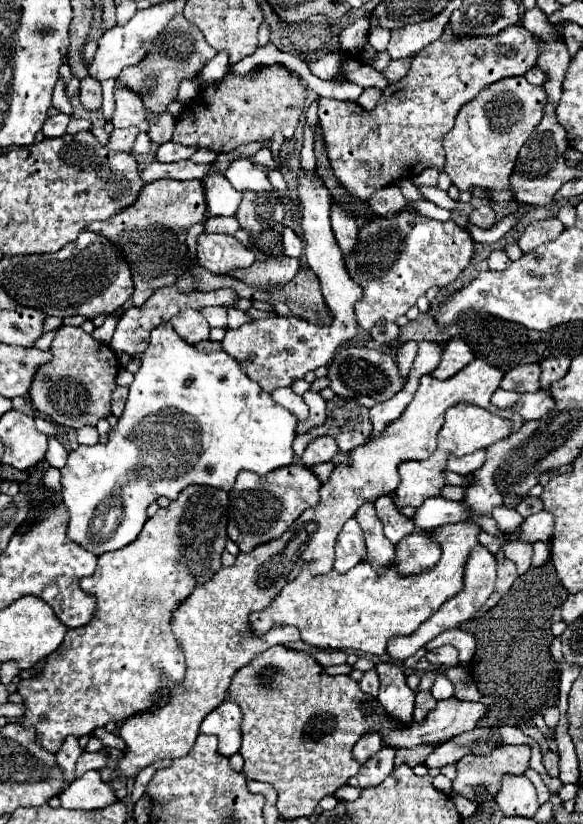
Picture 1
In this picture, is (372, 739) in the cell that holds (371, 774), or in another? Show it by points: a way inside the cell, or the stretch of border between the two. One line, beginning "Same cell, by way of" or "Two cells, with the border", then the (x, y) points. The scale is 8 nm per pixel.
Two cells, with the border (361, 766), (366, 766), (366, 763), (368, 763), (368, 761), (373, 756), (376, 755)

